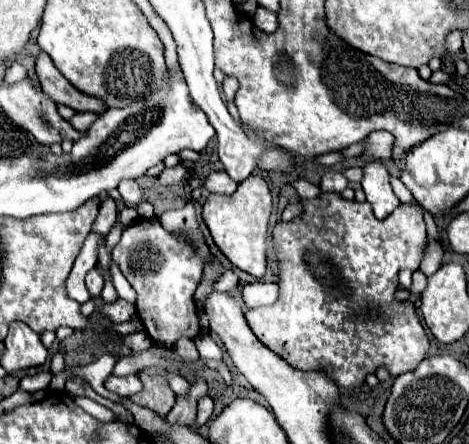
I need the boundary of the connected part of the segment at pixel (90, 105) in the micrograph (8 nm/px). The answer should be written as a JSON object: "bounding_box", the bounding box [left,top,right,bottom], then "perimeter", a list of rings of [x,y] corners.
{"bounding_box":[36,52,104,112],"perimeter":[[[40,52],[36,58],[36,74],[40,80],[40,88],[42,92],[54,100],[56,104],[64,104],[70,106],[76,112],[104,112],[104,102],[96,100],[92,96],[82,94],[80,90],[76,90],[62,74],[60,70],[54,66],[52,58],[46,52]]]}

